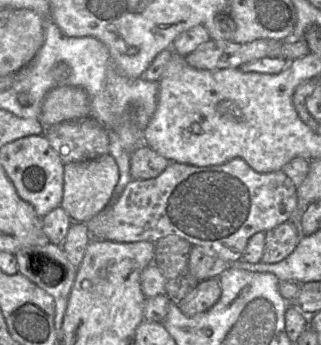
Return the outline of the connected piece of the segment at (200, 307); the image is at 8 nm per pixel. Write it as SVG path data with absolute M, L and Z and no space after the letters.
M211 278L199 282L179 303L181 312L187 316L193 316L210 309L221 296L221 287L217 278Z

